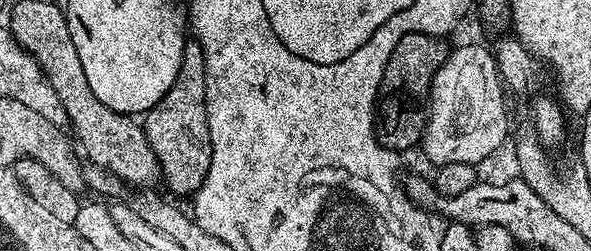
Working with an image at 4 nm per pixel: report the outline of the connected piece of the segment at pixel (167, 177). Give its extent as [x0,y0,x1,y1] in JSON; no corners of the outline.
[141,40,211,194]

